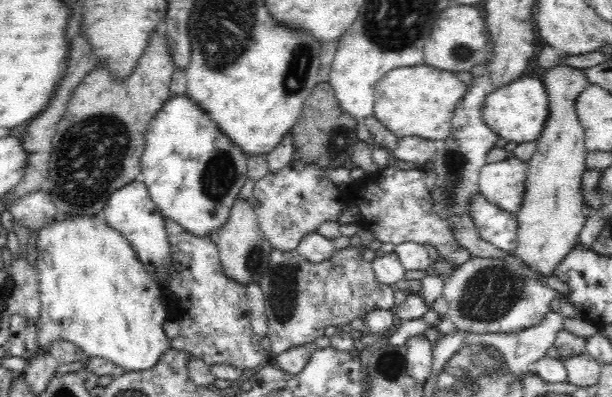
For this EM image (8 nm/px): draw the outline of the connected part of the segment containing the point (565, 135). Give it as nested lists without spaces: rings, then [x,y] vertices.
[[[564,62],[545,69],[541,81],[547,93],[547,122],[535,140],[535,152],[527,162],[526,190],[515,214],[518,237],[514,253],[527,263],[531,273],[539,271],[552,275],[555,266],[578,243],[578,234],[586,221],[579,187],[580,176],[586,167],[587,149],[575,104],[591,81],[585,69],[566,66]]]

